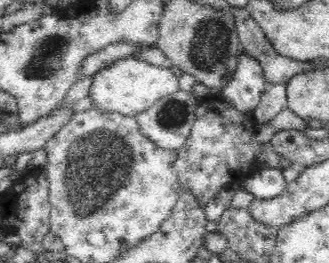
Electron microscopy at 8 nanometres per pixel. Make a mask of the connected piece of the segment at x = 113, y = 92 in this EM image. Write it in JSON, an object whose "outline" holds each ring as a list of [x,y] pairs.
{"outline":[[[126,58],[115,61],[106,69],[93,75],[93,83],[89,89],[89,96],[97,109],[108,110],[136,117],[137,114],[147,111],[157,101],[165,97],[175,96],[181,90],[179,72],[173,67],[157,67],[147,61]]]}

